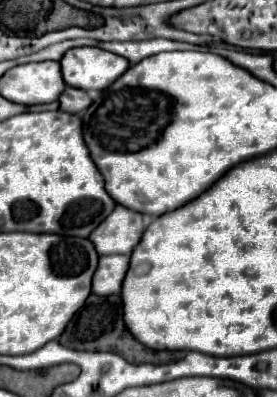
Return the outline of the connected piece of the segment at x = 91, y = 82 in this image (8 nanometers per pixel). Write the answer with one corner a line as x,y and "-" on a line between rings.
72,48
60,60
60,72
66,86
82,88
82,90
102,90
110,86
110,82
114,82
118,74
124,74
126,68
128,68
128,62
122,56
116,56
100,48

